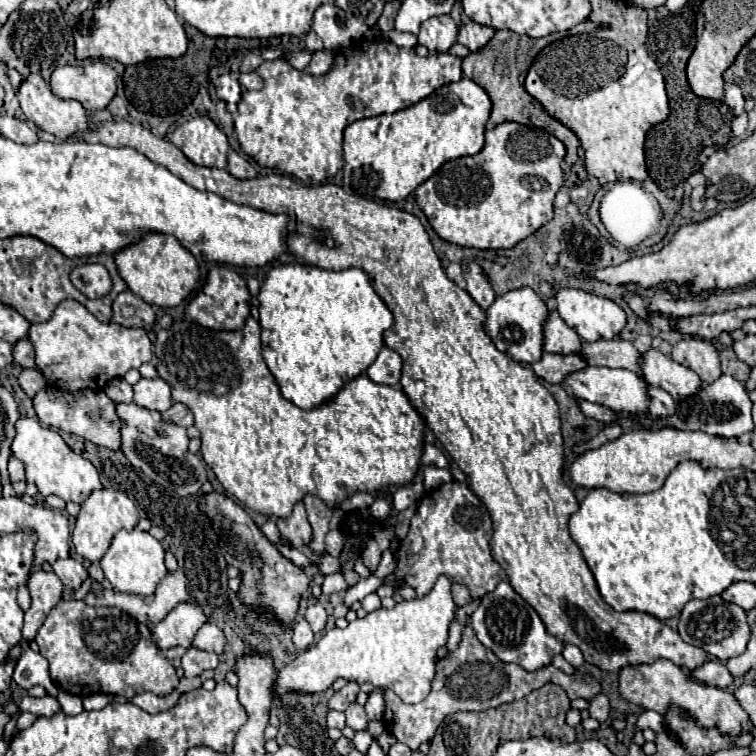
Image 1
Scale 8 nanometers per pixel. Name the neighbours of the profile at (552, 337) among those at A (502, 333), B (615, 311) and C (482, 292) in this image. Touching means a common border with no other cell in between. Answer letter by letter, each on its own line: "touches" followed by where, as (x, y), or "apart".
A: touches (543, 332)
B: touches (569, 326)
C: apart

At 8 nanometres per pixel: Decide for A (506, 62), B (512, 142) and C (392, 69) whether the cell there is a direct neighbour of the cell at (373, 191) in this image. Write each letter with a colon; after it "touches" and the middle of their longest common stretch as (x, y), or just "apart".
A: touches (487, 95)
B: touches (452, 159)
C: touches (388, 113)

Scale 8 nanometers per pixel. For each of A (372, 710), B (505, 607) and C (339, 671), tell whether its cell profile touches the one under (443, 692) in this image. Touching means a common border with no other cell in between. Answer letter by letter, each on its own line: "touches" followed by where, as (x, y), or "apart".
A: touches (384, 705)
B: touches (499, 659)
C: touches (423, 698)

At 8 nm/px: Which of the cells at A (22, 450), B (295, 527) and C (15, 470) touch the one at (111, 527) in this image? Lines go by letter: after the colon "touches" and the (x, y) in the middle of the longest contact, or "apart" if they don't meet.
A: touches (89, 495)
B: apart
C: apart

